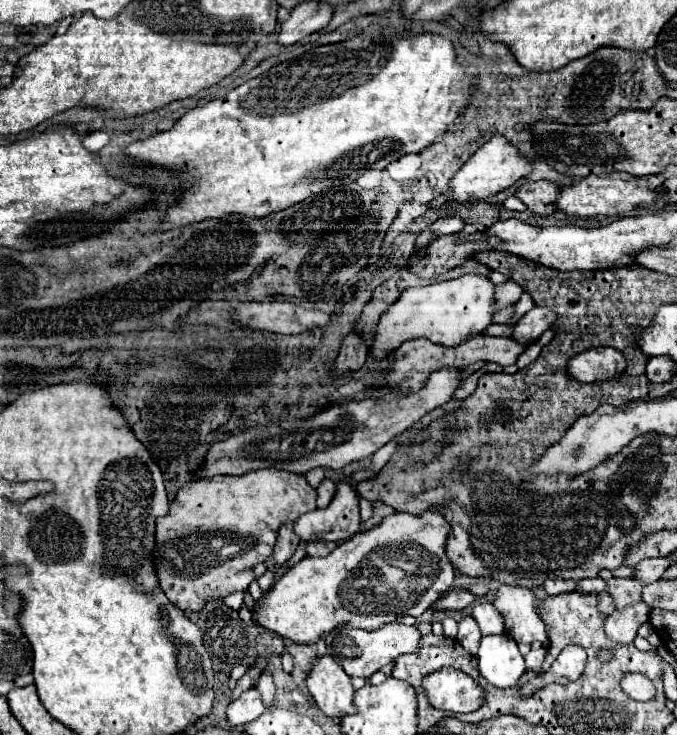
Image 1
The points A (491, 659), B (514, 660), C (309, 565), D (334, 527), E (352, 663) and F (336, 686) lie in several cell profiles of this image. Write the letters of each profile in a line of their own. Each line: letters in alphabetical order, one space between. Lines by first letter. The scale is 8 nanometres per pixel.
A B
C
D
E
F

